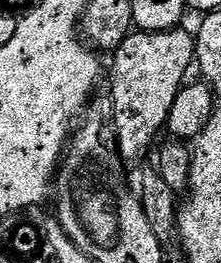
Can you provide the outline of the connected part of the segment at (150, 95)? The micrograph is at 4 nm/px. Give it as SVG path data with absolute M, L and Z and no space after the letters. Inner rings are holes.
M178 28L176 30L168 30L167 32L159 32L158 34L147 34L144 32L134 32L127 36L127 40L123 40L123 44L119 44L117 50L112 51L113 58L113 75L108 75L107 86L109 82L108 97L113 100L113 131L117 134L117 150L121 153L121 160L126 164L132 162L141 162L149 154L149 149L153 146L153 141L160 136L169 125L169 117L171 116L171 104L175 104L175 96L179 96L182 87L186 85L185 77L189 74L189 69L192 71L195 66L195 38L188 29Z

